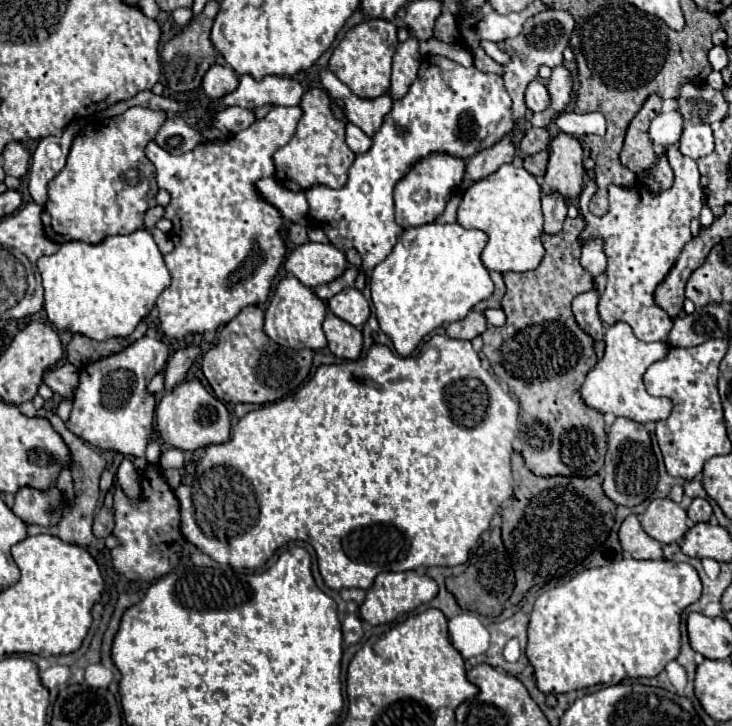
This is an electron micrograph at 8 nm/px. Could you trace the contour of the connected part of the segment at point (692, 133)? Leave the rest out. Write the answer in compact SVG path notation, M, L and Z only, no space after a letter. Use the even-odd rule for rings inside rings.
M709 124L685 126L681 132L679 150L693 160L699 160L699 158L711 154L713 152L713 134L711 134Z

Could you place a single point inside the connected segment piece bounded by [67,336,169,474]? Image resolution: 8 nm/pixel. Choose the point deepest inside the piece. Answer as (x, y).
(113, 410)

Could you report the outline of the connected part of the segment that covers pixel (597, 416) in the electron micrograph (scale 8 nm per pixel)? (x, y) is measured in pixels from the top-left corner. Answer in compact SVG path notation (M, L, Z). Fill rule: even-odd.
M567 218L563 228L557 234L543 234L545 256L541 264L523 274L507 272L503 280L507 284L507 292L503 296L503 312L507 314L507 322L501 328L487 326L481 334L483 338L483 354L487 356L491 370L507 384L511 396L519 400L521 418L527 426L523 434L521 454L525 458L527 468L535 476L577 476L589 478L603 468L605 458L605 428L603 428L603 414L587 408L579 396L579 386L583 384L587 372L595 366L597 358L593 352L593 338L585 334L571 312L571 300L587 292L593 286L593 276L581 266L581 232L585 228L585 218Z

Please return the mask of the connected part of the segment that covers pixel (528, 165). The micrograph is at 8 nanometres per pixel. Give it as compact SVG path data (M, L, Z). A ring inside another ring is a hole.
M543 150L543 152L539 152L539 154L525 156L525 160L523 160L523 168L525 168L527 172L531 172L535 178L539 178L539 176L545 174L547 160L549 160L549 152Z

